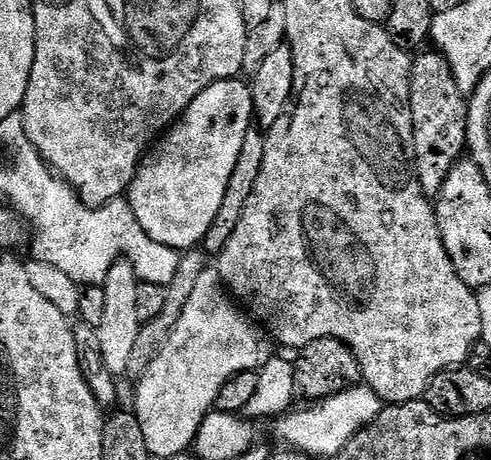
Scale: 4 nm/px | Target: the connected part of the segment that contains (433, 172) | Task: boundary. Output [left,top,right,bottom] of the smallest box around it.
[411,51,469,199]

